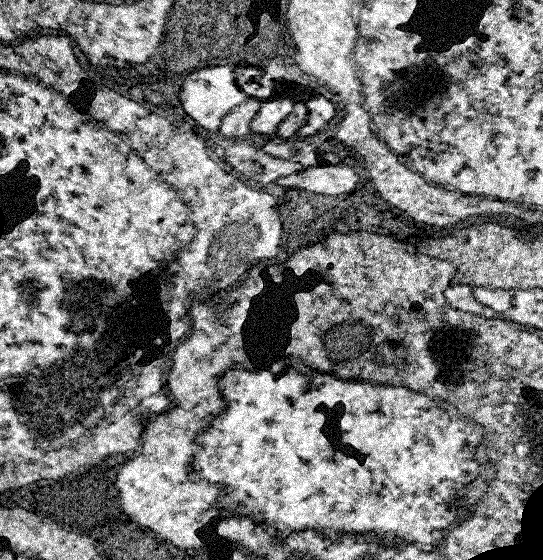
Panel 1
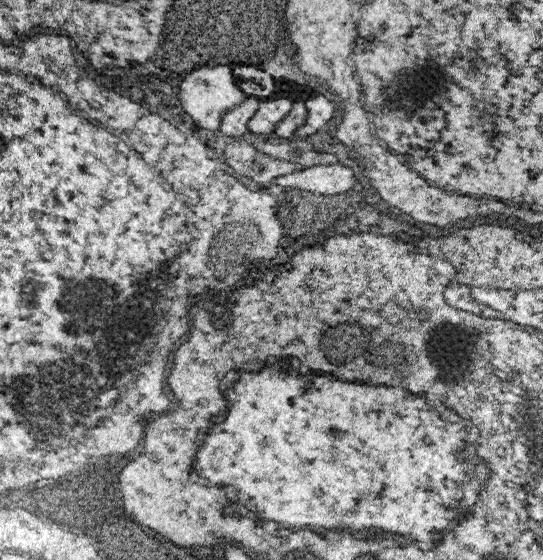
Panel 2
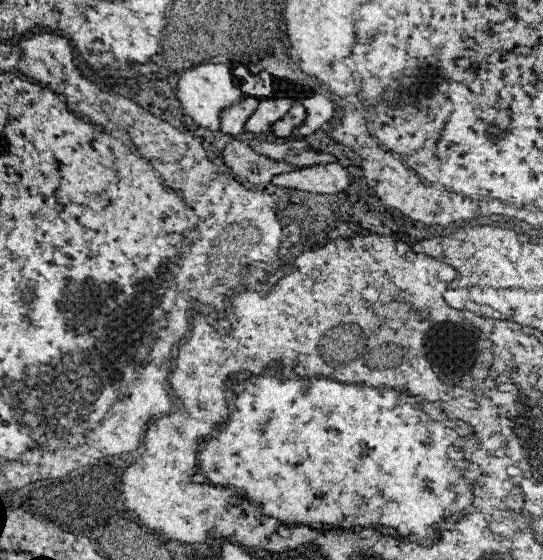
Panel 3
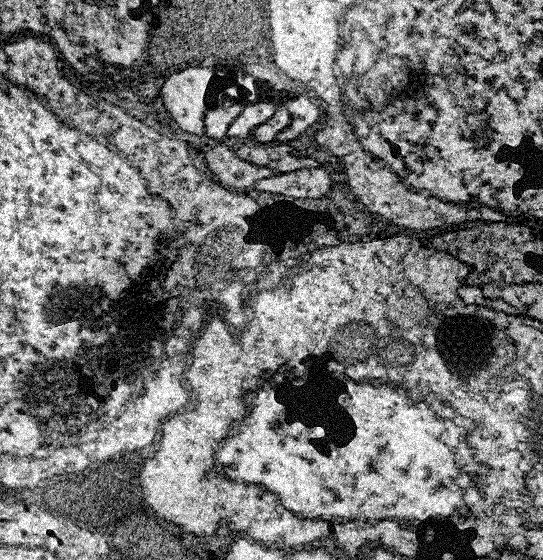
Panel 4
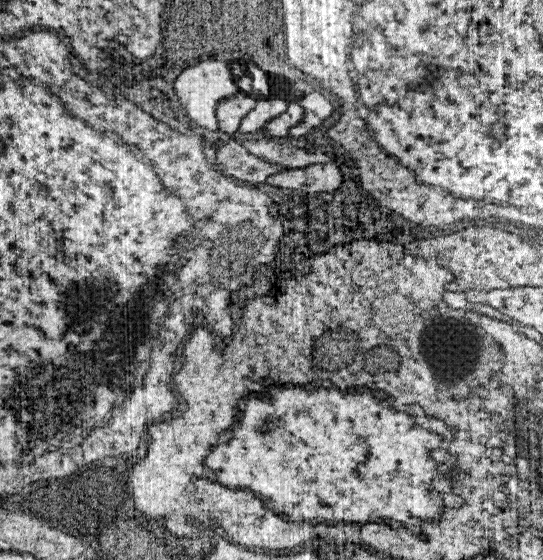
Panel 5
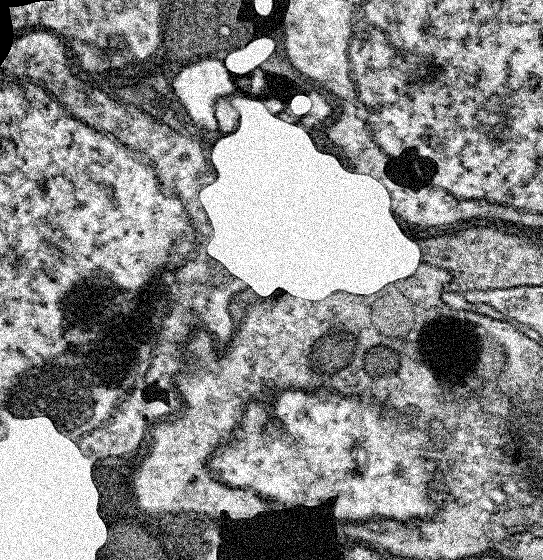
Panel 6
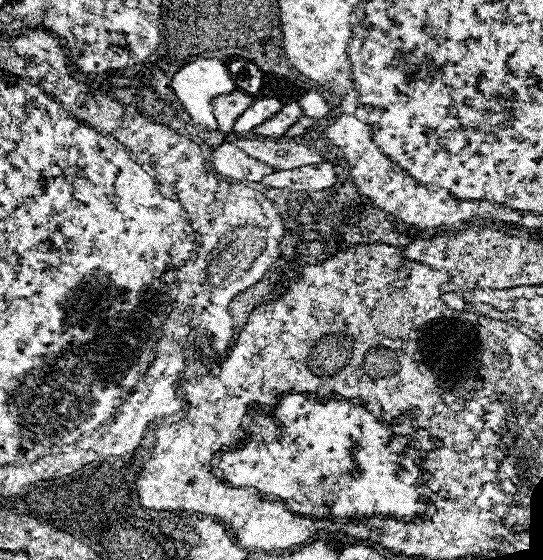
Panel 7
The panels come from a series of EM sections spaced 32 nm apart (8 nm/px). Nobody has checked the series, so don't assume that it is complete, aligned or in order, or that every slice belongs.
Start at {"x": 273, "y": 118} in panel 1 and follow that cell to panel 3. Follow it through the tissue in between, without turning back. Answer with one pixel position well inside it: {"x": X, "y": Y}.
{"x": 260, "y": 122}

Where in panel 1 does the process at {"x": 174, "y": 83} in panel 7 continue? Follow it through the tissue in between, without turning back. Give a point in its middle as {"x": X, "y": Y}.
{"x": 209, "y": 96}

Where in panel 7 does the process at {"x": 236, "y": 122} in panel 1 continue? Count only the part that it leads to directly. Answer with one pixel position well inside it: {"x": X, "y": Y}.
{"x": 226, "y": 108}

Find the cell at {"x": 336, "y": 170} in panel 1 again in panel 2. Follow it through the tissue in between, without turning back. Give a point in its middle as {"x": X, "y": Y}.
{"x": 334, "y": 179}

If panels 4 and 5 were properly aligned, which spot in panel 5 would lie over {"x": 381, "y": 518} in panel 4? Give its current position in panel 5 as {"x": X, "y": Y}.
{"x": 367, "y": 523}

